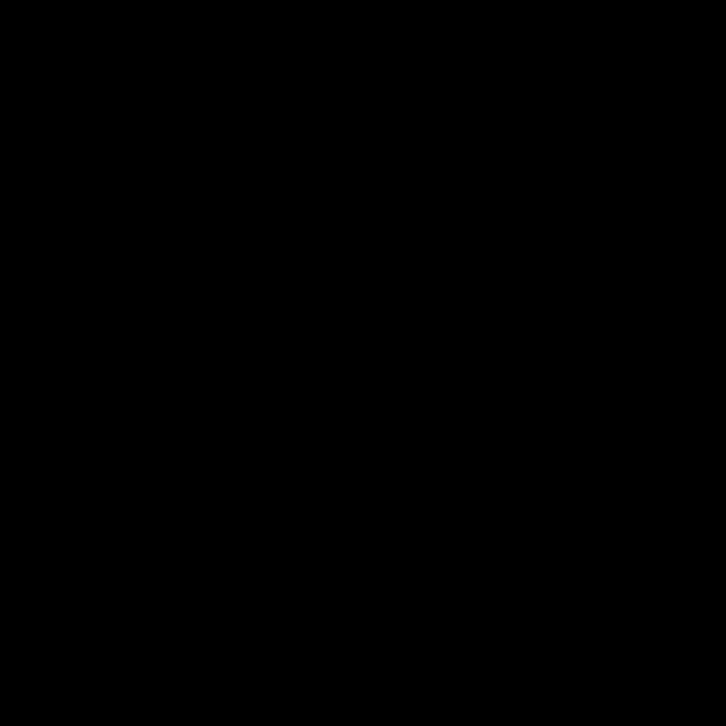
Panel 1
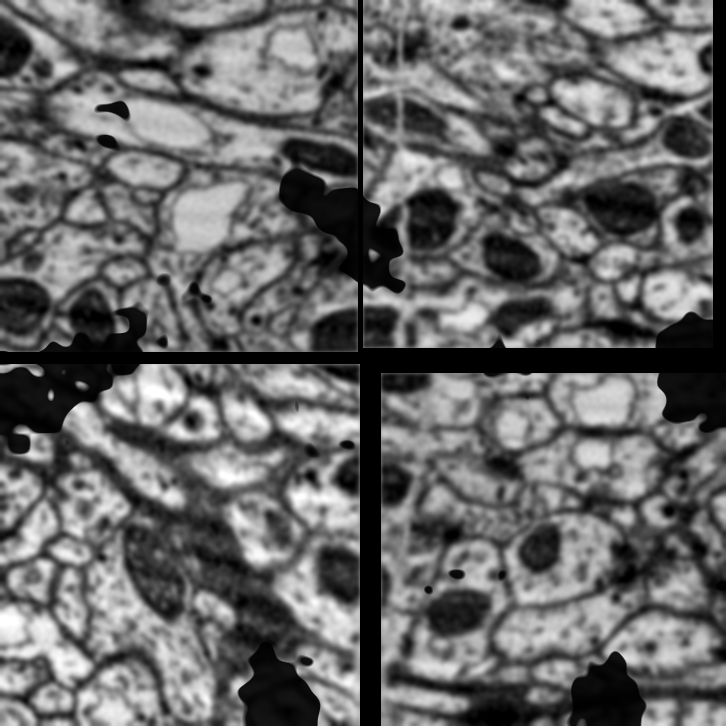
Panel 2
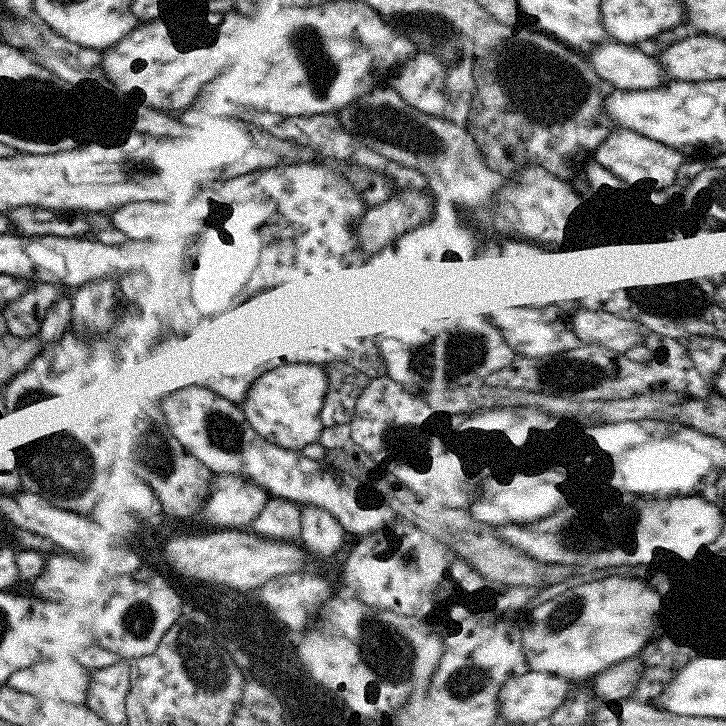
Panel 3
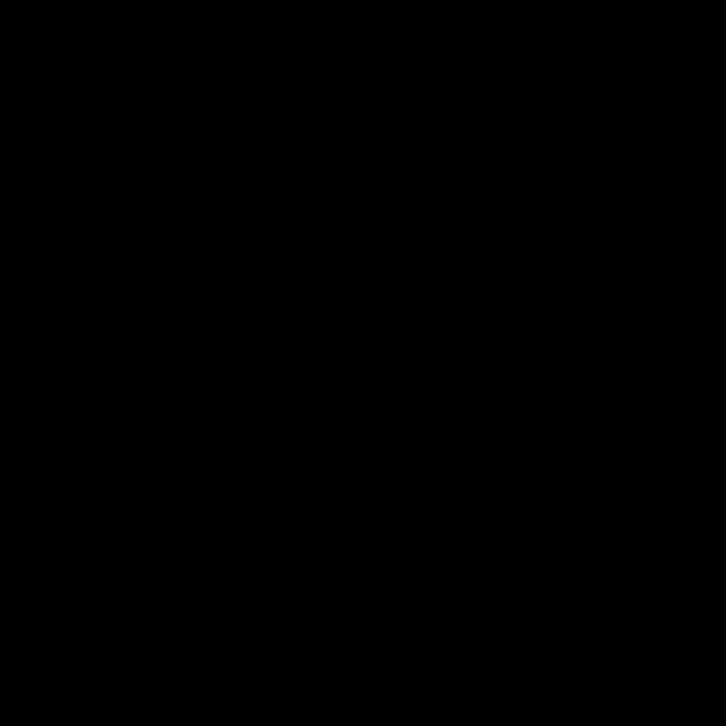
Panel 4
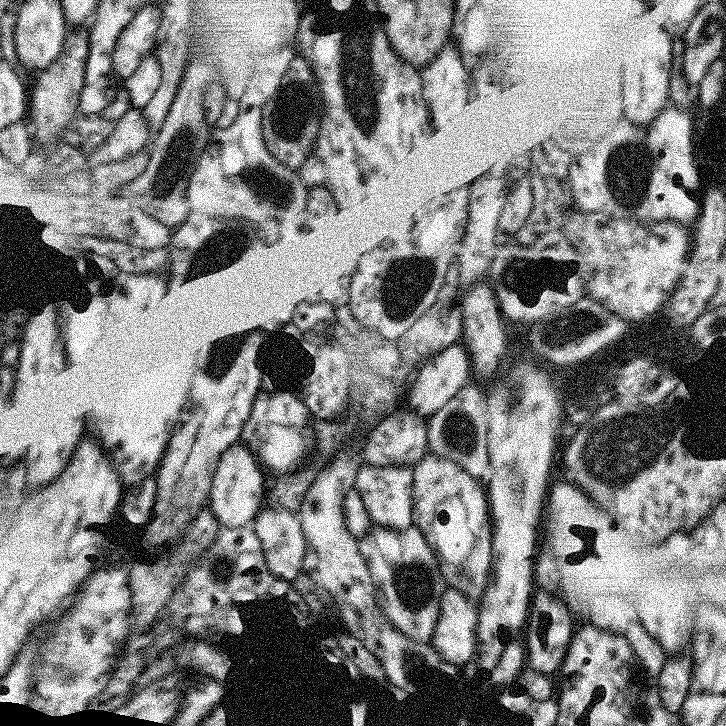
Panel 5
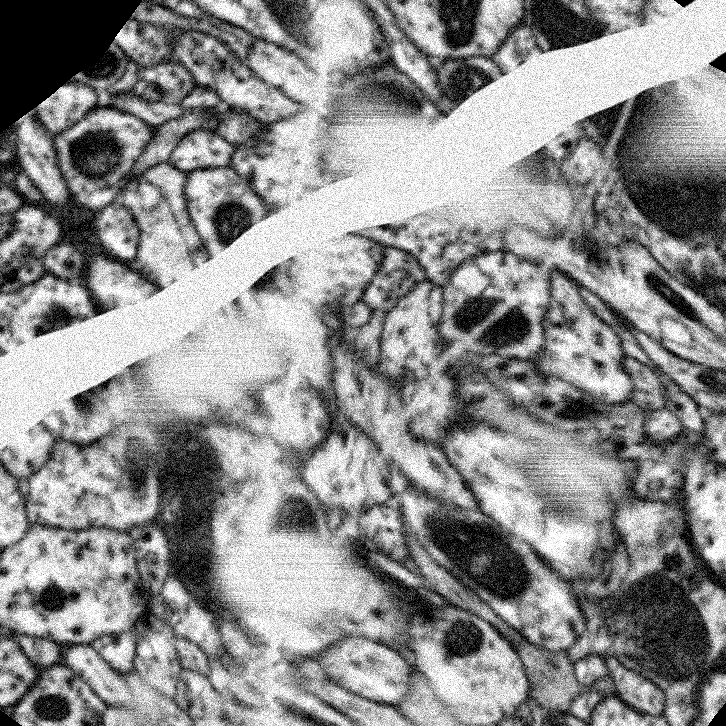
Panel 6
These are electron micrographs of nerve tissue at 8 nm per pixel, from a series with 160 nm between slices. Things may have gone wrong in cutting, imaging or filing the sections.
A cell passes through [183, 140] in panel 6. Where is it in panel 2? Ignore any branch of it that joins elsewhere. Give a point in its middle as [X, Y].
[125, 270]

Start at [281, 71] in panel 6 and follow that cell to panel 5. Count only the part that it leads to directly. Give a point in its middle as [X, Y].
[237, 488]

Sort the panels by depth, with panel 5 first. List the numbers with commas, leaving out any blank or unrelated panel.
5, 2, 3, 6

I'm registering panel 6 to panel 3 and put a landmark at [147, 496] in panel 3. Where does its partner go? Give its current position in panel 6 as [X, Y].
[129, 234]

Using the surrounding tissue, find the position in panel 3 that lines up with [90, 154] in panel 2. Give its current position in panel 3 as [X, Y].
[116, 211]

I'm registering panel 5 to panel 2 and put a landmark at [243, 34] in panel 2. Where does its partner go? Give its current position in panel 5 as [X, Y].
[89, 434]

